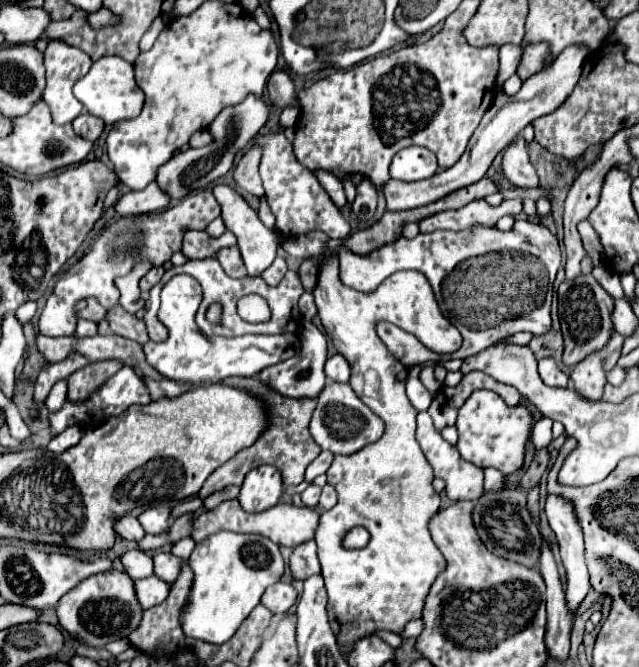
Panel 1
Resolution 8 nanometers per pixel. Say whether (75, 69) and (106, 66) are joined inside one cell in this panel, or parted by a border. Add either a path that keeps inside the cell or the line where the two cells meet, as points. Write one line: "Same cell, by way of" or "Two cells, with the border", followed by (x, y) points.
Two cells, with the border (85, 111), (84, 105), (74, 96), (73, 87), (79, 79), (87, 75), (94, 62)

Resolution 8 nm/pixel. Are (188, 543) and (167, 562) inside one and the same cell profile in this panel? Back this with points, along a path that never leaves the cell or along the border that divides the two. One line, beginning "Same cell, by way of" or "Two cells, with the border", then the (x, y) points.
Two cells, with the border (168, 548), (170, 552), (173, 553), (173, 555), (176, 555), (177, 557), (182, 557), (183, 559), (189, 558)

